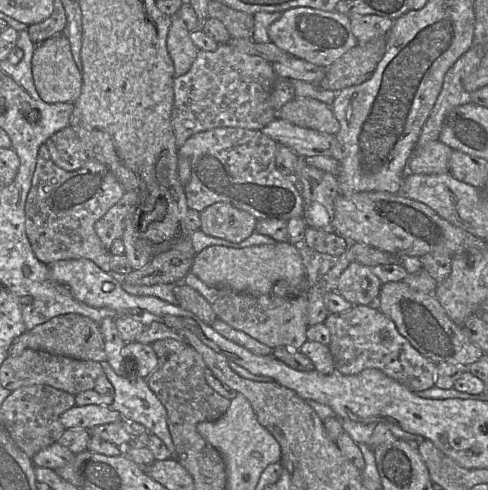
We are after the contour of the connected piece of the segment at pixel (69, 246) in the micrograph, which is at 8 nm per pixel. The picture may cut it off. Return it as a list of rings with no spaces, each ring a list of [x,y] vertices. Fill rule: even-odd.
[[[42,144],[38,150],[35,171],[25,203],[25,228],[35,256],[45,265],[59,260],[89,259],[105,272],[111,270],[112,254],[106,249],[95,231],[95,223],[106,214],[125,194],[125,189],[105,164],[88,158],[76,171],[65,171],[51,159],[48,147]]]

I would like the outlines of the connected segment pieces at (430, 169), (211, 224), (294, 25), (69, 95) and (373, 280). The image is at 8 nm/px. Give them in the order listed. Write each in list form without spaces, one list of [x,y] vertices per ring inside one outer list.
[[[439,140],[430,141],[414,149],[407,172],[413,174],[442,174],[449,172],[449,160],[453,149]]]
[[[217,202],[200,212],[200,229],[208,236],[239,243],[251,236],[258,220],[226,202]]]
[[[296,7],[284,11],[281,18],[269,26],[268,35],[271,43],[290,56],[327,68],[358,44],[350,22],[349,16],[335,10]]]
[[[64,34],[55,35],[38,44],[31,65],[35,88],[44,102],[74,103],[78,99],[82,89],[82,74],[77,68],[70,43]]]
[[[352,261],[340,275],[336,292],[353,305],[370,306],[377,302],[379,309],[378,296],[382,285],[380,279],[373,273],[372,267],[365,266],[357,261]]]

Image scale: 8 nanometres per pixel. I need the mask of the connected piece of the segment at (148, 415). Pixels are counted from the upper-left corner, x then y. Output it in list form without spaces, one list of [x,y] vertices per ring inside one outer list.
[[[107,361],[101,364],[103,373],[114,387],[113,403],[110,407],[118,411],[122,419],[145,426],[150,434],[157,436],[165,444],[173,458],[176,458],[175,445],[168,428],[167,411],[149,388],[147,380],[121,377]]]

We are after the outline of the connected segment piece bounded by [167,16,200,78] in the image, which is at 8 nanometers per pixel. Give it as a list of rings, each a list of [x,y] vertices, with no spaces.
[[[173,16],[167,38],[167,49],[174,62],[174,78],[187,73],[195,61],[199,49],[192,42],[190,31],[179,16]]]

